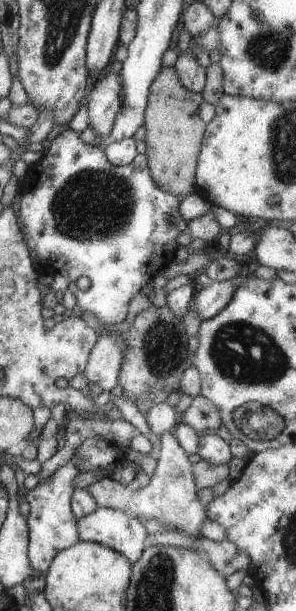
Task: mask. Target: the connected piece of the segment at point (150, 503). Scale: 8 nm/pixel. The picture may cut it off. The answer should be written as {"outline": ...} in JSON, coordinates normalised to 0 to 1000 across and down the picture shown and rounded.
{"outline":[[[581,702],[554,705],[527,722],[534,727],[524,738],[527,764],[493,795],[443,802],[429,794],[419,795],[399,787],[345,781],[287,800],[311,810],[328,830],[405,835],[446,843],[473,856],[486,856],[497,849],[520,849],[547,863],[568,863],[568,869],[615,869],[669,881],[679,877],[676,863],[682,863],[699,840],[689,823],[676,823],[676,817],[666,813],[645,771],[649,759],[635,755],[635,743],[595,725]]]}

